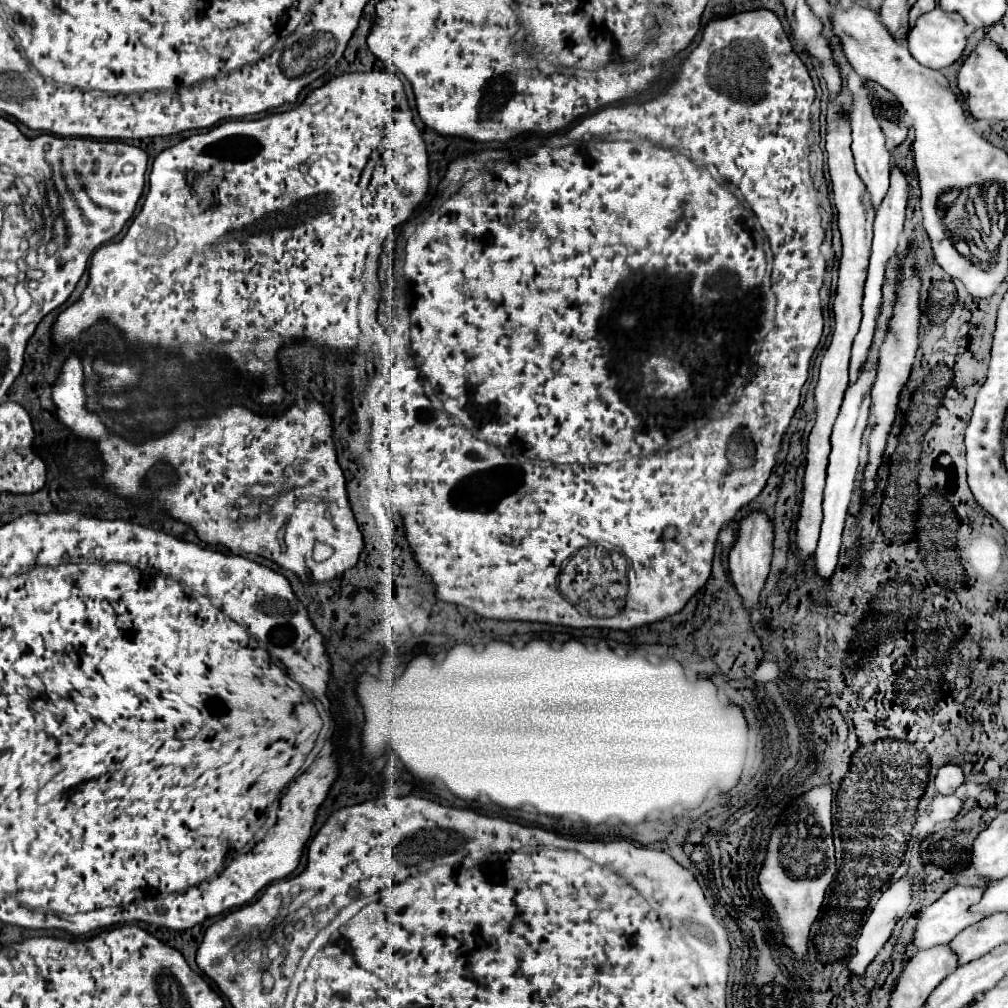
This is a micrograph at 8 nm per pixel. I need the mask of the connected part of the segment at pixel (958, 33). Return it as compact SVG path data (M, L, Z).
M937 7L931 13L919 17L915 29L911 29L911 33L907 35L909 51L921 65L929 69L943 69L957 63L963 57L963 51L967 47L967 33L969 27L959 13L947 13Z

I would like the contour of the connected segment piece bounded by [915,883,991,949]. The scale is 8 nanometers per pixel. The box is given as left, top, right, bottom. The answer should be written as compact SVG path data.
M991 883L983 885L983 887L975 887L975 885L955 885L949 891L945 891L931 907L925 907L919 913L919 925L915 931L915 947L917 949L929 949L935 945L943 945L943 943L951 943L953 937L957 933L961 933L965 927L977 923L983 919L981 913L973 913L971 905L979 903L979 899L983 897L983 893L991 887Z

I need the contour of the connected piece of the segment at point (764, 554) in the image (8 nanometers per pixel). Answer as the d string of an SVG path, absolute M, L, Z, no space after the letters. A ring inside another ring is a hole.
M751 511L739 521L737 541L729 553L729 569L733 585L743 597L743 603L751 607L751 613L759 611L759 593L771 571L771 557L773 557L773 519L765 511Z

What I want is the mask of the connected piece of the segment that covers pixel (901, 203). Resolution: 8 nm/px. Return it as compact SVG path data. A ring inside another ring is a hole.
M891 161L891 187L885 195L885 199L879 205L877 217L875 217L875 237L873 237L873 253L871 253L871 263L869 263L869 275L865 283L865 297L863 297L863 321L861 329L855 337L853 343L853 355L851 355L851 381L855 381L855 373L859 373L859 365L863 363L863 357L867 355L867 349L871 347L873 339L873 327L875 327L875 317L879 315L879 305L881 305L881 287L883 287L883 273L889 257L895 253L899 247L899 237L903 233L903 221L905 221L905 207L909 201L909 191L907 191L907 179L905 173L897 167L895 161Z

